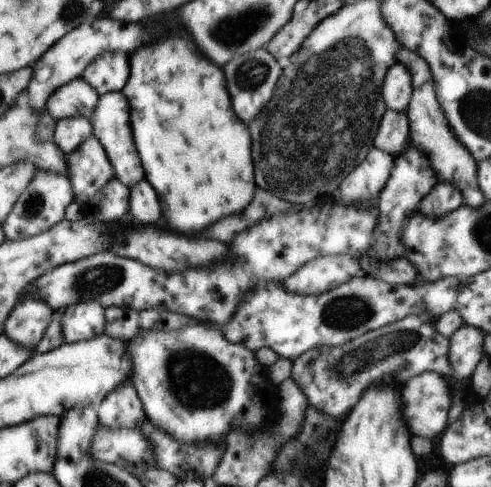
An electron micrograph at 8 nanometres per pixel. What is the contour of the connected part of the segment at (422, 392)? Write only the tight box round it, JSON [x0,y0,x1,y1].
[401,372,452,439]

